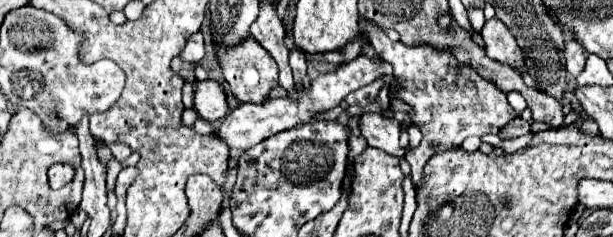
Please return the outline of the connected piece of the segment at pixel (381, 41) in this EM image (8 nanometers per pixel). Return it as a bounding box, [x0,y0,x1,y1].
[361,20,517,186]

